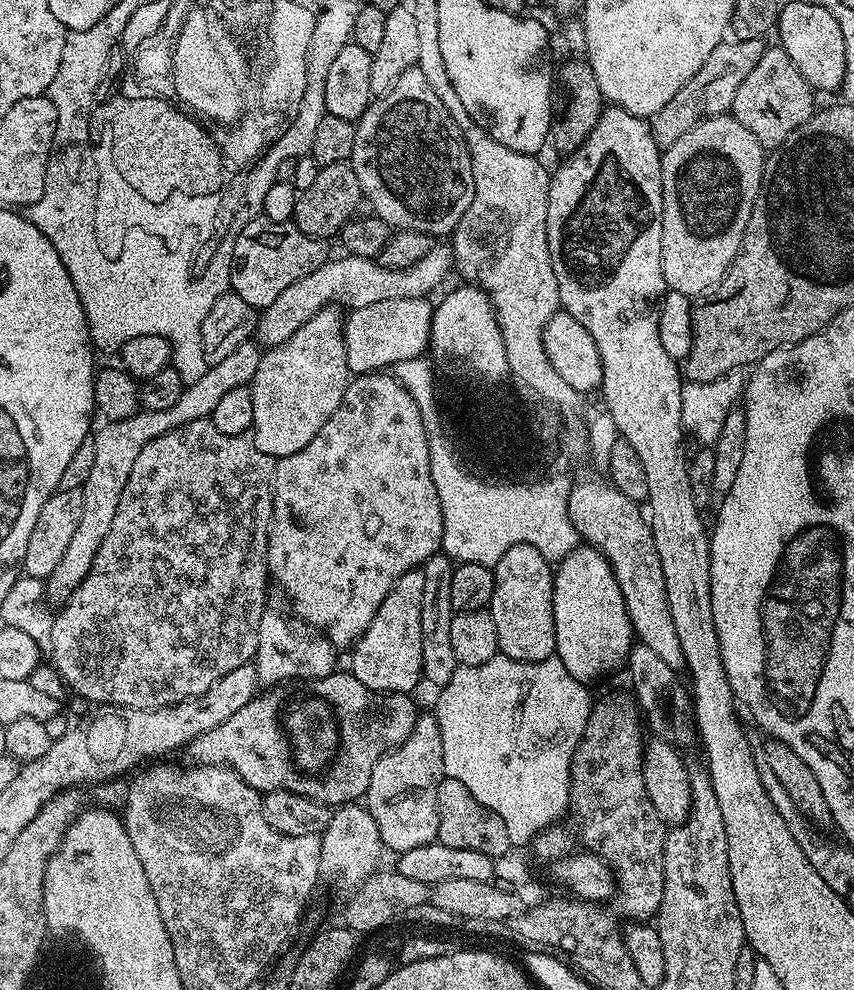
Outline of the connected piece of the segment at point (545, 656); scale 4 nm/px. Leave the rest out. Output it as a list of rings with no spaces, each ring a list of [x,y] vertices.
[[[519,544],[494,565],[494,594],[490,611],[494,618],[494,630],[498,630],[498,649],[511,660],[521,660],[527,664],[537,664],[543,660],[553,659],[556,650],[556,627],[554,626],[554,598],[552,597],[552,582],[554,568],[550,561],[538,549],[529,544]]]

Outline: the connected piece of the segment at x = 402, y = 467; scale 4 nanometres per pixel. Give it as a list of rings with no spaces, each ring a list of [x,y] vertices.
[[[384,370],[360,374],[349,383],[341,404],[330,414],[325,424],[302,450],[289,456],[279,457],[272,469],[272,527],[268,530],[268,575],[284,587],[286,595],[296,607],[295,615],[305,624],[322,630],[328,637],[333,649],[351,649],[360,635],[370,626],[382,598],[390,594],[394,582],[402,574],[419,569],[427,560],[441,551],[444,539],[444,515],[438,498],[438,490],[432,477],[432,459],[428,449],[428,431],[424,428],[424,419],[414,398],[400,385],[395,375]]]

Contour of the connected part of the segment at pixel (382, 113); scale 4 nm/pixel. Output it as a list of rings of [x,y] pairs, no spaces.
[[[411,68],[406,70],[406,74],[402,74],[402,78],[398,78],[395,86],[379,98],[373,99],[368,105],[367,110],[355,121],[356,133],[354,134],[354,150],[352,151],[352,159],[350,161],[354,174],[358,174],[358,182],[360,183],[360,191],[363,199],[368,204],[371,211],[378,217],[382,218],[387,224],[392,225],[396,230],[407,230],[410,232],[427,232],[433,238],[439,236],[447,237],[458,226],[458,222],[462,218],[462,214],[466,214],[466,210],[470,206],[470,202],[474,198],[476,191],[474,190],[474,178],[472,177],[472,163],[470,162],[470,154],[468,146],[464,141],[464,136],[460,132],[460,128],[454,122],[454,118],[446,110],[446,106],[442,106],[442,98],[438,98],[438,94],[434,94],[434,90],[430,88],[430,82],[426,82],[426,78],[422,75],[420,68]]]

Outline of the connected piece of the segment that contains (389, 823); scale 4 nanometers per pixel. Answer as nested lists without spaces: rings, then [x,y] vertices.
[[[417,715],[410,738],[388,751],[377,762],[368,783],[366,807],[378,826],[380,843],[387,851],[389,848],[393,854],[399,854],[436,840],[438,786],[445,775],[442,734],[435,715]]]

